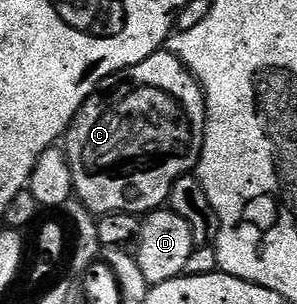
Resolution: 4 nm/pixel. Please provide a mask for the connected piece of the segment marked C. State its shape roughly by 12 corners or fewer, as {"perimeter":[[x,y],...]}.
{"perimeter":[[162,49],[70,125],[94,216],[166,206],[207,145],[207,93]]}

